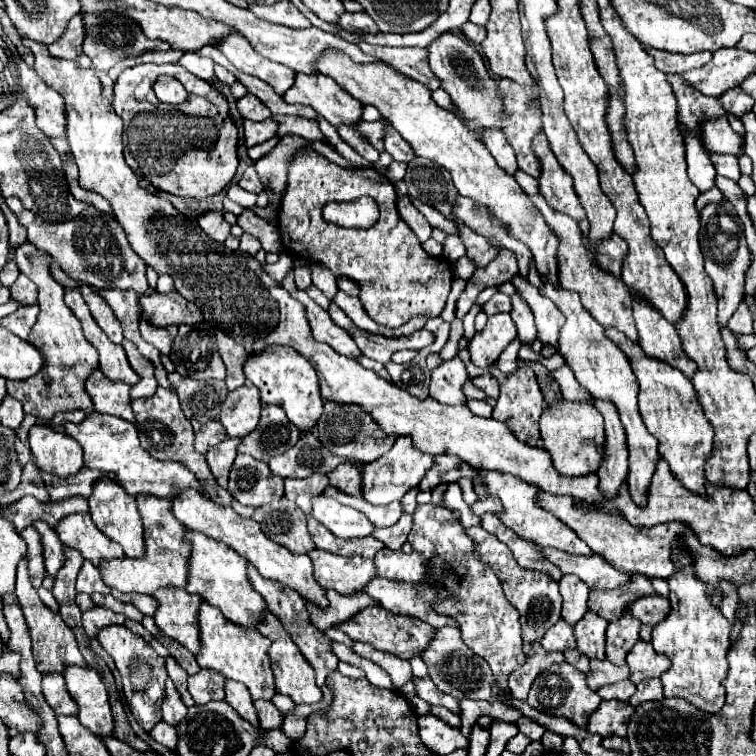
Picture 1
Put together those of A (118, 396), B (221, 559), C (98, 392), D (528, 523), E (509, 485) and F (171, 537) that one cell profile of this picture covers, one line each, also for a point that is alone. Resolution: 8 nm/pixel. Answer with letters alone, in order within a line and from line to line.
A C
B
D E
F

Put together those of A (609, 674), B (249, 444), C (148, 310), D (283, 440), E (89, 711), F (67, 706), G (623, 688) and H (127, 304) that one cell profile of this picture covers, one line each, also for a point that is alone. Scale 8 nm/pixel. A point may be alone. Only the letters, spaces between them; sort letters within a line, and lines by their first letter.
A
B D
C
E
F
G
H

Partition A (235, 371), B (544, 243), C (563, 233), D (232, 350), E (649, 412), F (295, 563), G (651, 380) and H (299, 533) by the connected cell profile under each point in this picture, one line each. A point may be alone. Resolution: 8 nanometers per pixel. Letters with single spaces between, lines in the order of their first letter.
A D
B
C
E G
F
H

